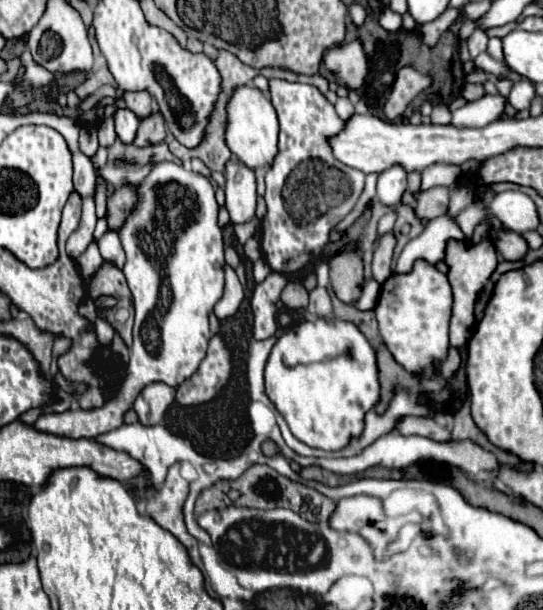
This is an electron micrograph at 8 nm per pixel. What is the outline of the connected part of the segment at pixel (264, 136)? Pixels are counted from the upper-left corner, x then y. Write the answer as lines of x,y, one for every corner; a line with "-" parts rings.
239,87
235,95
231,95
227,103
227,147
231,147
231,153
245,163
251,169
265,169
271,165
275,153
277,153
277,133
279,133
279,123
275,109
269,101
267,95
263,95
257,87

